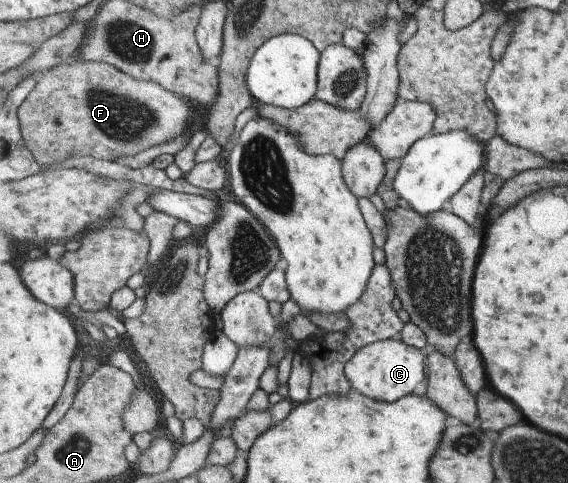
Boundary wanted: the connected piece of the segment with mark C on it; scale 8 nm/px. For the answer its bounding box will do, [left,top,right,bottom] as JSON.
[345,337,427,403]

